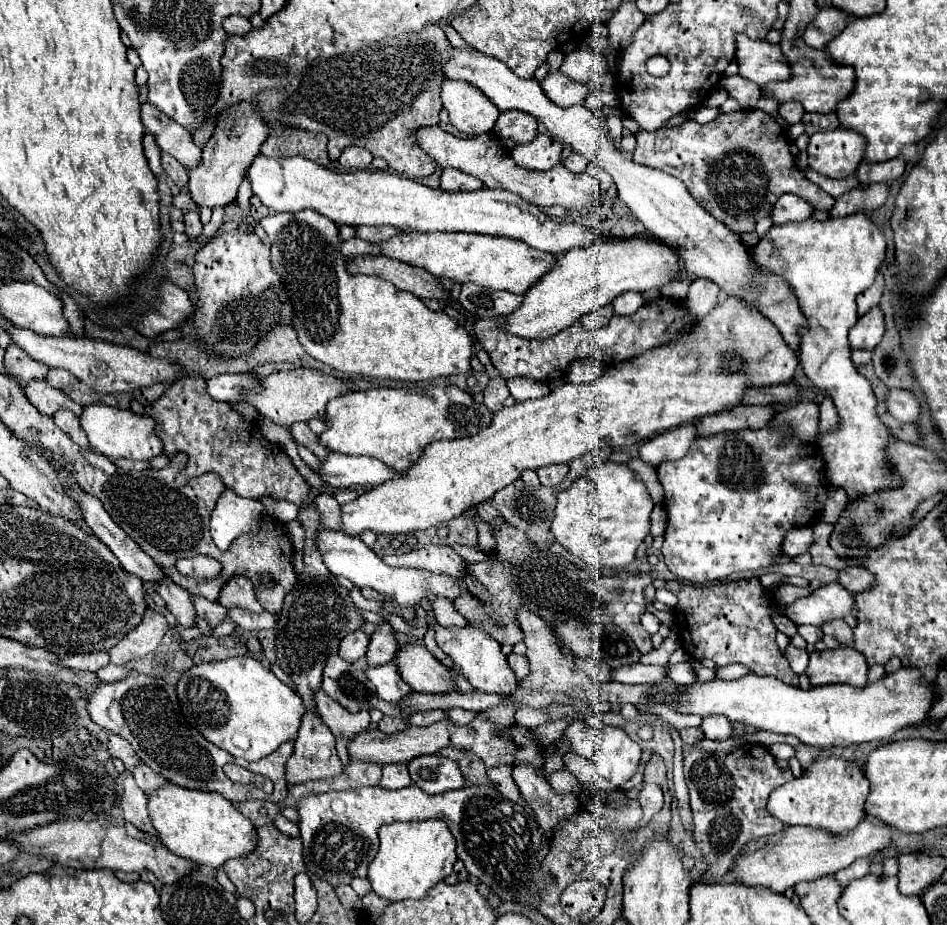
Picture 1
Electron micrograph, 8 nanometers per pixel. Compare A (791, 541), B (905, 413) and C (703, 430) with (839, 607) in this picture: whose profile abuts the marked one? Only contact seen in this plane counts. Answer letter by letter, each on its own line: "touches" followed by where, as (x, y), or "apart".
A: apart
B: apart
C: apart

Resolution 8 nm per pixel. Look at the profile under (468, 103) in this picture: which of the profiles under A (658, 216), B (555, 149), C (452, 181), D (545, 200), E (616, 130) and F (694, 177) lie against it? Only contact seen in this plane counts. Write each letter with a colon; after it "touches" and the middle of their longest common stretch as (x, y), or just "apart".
A: touches (477, 91)
B: apart
C: apart
D: touches (480, 134)
E: apart
F: apart

